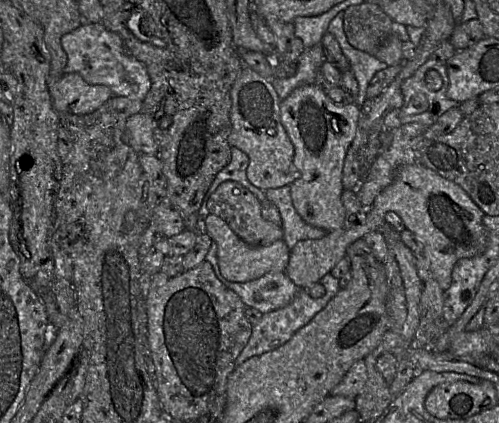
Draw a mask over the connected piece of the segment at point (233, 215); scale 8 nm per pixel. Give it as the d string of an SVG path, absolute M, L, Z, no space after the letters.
M236 181L222 182L207 201L209 213L222 219L229 228L250 246L266 246L283 238L283 228L265 220L262 216L262 202Z

